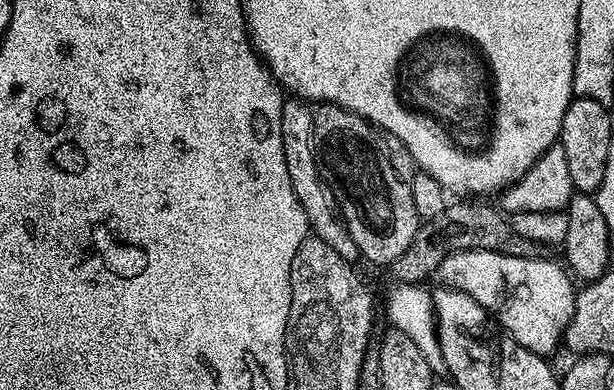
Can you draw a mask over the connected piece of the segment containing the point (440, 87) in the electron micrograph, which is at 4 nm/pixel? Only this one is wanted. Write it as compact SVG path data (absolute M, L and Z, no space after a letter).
M437 33L432 37L418 39L409 48L397 73L397 85L402 92L409 91L413 98L412 106L428 113L434 119L450 128L473 131L476 127L486 126L491 115L491 57L481 51L478 43L453 33Z

